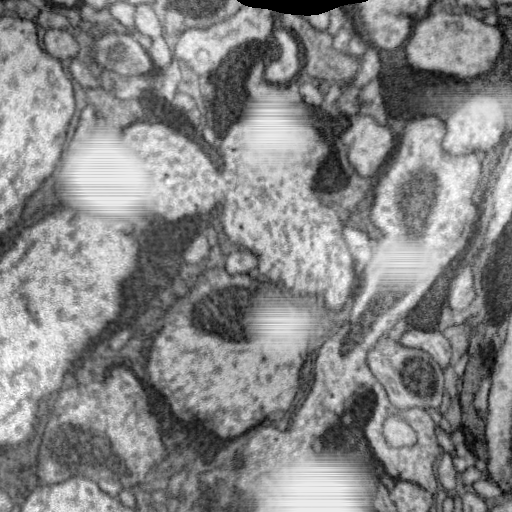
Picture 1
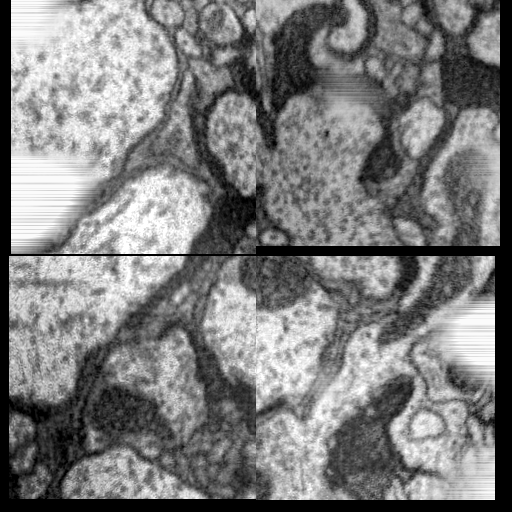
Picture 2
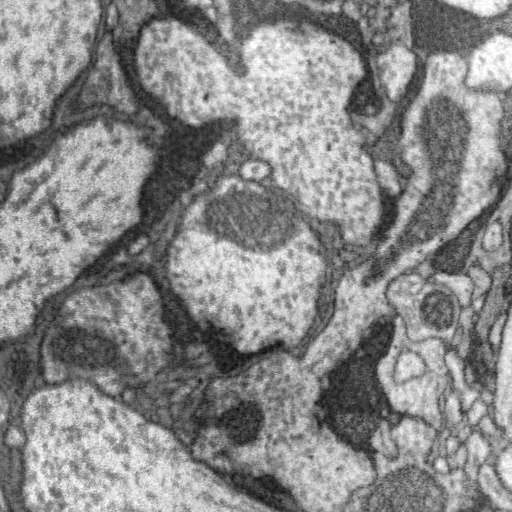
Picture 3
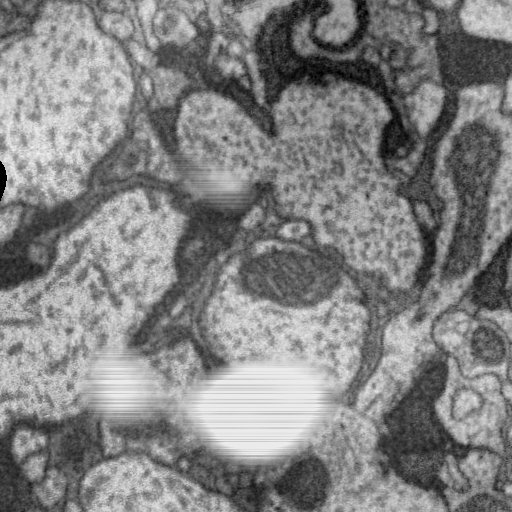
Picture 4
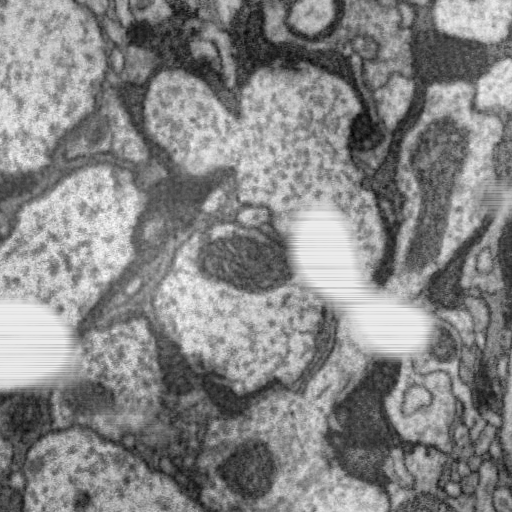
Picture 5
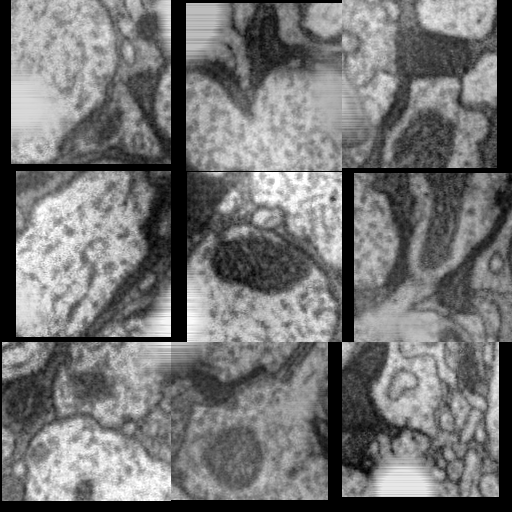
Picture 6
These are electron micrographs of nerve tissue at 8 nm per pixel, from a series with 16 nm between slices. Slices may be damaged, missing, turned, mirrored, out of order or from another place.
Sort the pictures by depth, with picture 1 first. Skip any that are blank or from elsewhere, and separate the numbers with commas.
1, 2, 3, 4, 5, 6

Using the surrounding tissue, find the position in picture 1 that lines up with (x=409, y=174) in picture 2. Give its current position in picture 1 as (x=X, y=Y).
(x=360, y=189)

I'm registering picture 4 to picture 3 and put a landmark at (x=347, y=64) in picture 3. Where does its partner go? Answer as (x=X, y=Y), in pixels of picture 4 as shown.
(x=372, y=109)

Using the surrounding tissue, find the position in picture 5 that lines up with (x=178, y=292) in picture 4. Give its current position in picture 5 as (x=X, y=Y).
(x=136, y=270)

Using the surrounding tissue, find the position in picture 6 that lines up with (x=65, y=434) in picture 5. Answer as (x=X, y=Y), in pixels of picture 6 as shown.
(x=67, y=422)

